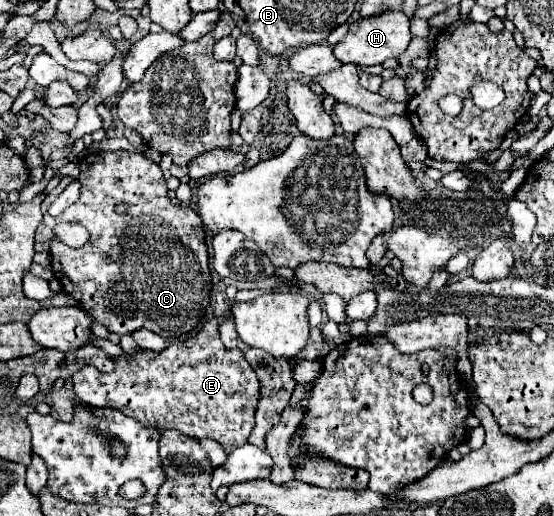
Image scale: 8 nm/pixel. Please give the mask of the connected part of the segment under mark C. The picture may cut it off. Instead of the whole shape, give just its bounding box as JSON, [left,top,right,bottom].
[37,152,211,342]

